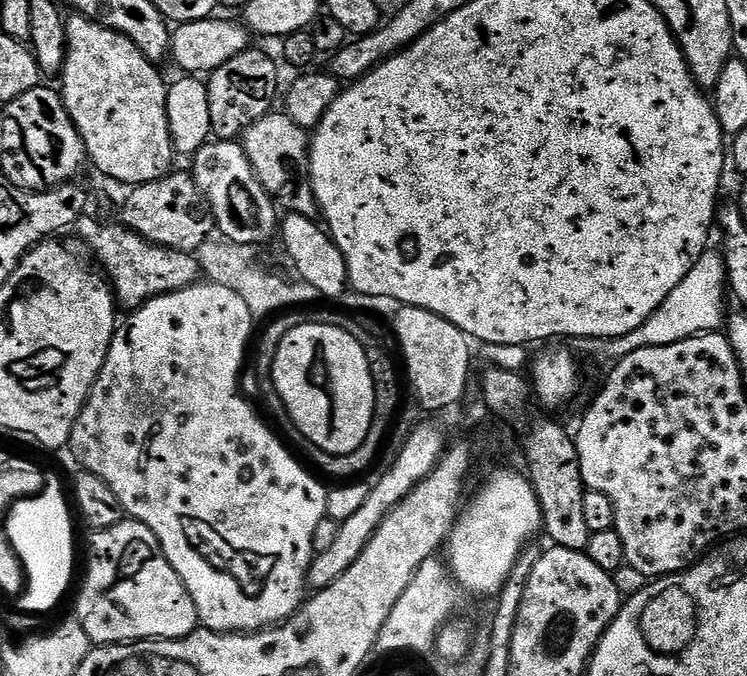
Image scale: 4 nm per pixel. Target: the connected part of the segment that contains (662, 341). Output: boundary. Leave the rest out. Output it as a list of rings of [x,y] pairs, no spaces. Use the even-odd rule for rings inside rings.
[[[706,250],[703,252],[698,258],[698,262],[694,262],[694,266],[690,270],[690,274],[686,274],[686,278],[682,278],[682,282],[678,282],[678,286],[674,286],[674,290],[670,290],[670,298],[666,298],[666,302],[662,302],[662,306],[658,306],[658,310],[655,314],[646,321],[642,326],[638,326],[638,330],[634,330],[630,334],[626,334],[625,336],[619,336],[616,340],[603,340],[602,338],[594,338],[593,340],[589,340],[587,338],[580,338],[575,341],[576,348],[575,351],[579,353],[581,357],[589,356],[592,360],[601,360],[605,366],[611,365],[613,362],[621,360],[622,358],[626,358],[630,354],[634,354],[634,350],[638,350],[639,348],[653,348],[654,346],[670,346],[674,342],[682,342],[683,340],[688,340],[691,336],[699,336],[701,334],[707,334],[710,332],[720,332],[721,329],[725,327],[726,324],[726,315],[724,316],[724,292],[726,296],[726,289],[728,288],[728,271],[726,270],[726,266],[724,265],[723,255],[719,251],[712,252],[713,250]]]

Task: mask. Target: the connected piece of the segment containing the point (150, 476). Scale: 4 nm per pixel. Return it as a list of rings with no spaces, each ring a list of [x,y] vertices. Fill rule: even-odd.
[[[197,282],[189,288],[147,300],[129,316],[132,317],[125,324],[123,321],[112,336],[106,362],[72,431],[70,453],[83,471],[102,478],[102,482],[114,490],[114,498],[118,498],[125,517],[142,522],[154,534],[154,538],[158,538],[162,554],[170,566],[174,566],[178,578],[182,578],[190,598],[194,598],[200,624],[207,631],[247,634],[284,623],[300,609],[306,599],[308,568],[314,555],[314,530],[318,530],[318,522],[322,522],[328,515],[328,488],[320,485],[288,453],[287,446],[256,417],[255,410],[240,397],[240,367],[244,364],[244,351],[248,348],[248,339],[254,327],[250,310],[234,290],[211,282]]]

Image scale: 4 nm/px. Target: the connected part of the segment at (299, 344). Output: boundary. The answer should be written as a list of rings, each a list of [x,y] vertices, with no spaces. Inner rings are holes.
[[[323,322],[299,324],[278,346],[278,354],[272,367],[272,381],[276,387],[279,403],[284,403],[292,424],[305,437],[307,443],[318,446],[329,456],[349,456],[366,442],[372,429],[372,419],[378,411],[376,387],[372,377],[372,367],[366,350],[359,339],[338,326]]]

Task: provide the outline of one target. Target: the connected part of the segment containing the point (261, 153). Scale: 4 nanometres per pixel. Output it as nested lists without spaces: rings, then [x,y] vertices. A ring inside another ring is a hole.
[[[273,110],[267,116],[258,118],[258,122],[244,131],[242,143],[258,182],[262,182],[266,194],[270,194],[273,202],[285,213],[311,217],[317,215],[312,178],[308,174],[310,136],[305,129],[299,128],[283,111]]]

